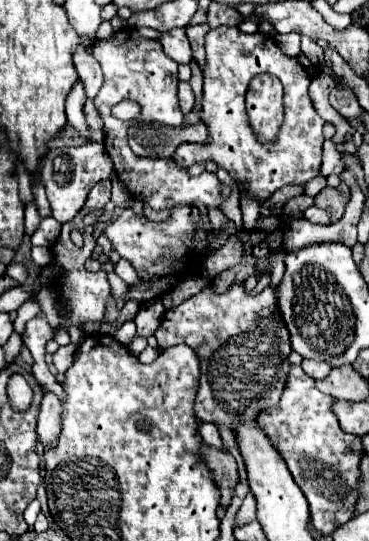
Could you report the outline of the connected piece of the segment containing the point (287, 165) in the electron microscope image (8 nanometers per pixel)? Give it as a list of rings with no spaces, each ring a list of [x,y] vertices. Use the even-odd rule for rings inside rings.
[[[218,26],[212,28],[206,36],[206,64],[202,68],[204,72],[204,96],[202,96],[202,110],[200,110],[200,120],[206,124],[208,128],[208,142],[206,144],[182,144],[176,152],[174,152],[174,162],[182,168],[188,168],[196,162],[216,162],[220,168],[224,168],[230,178],[250,196],[256,200],[268,200],[278,188],[282,188],[284,184],[306,184],[308,180],[312,180],[314,176],[320,174],[320,164],[322,164],[322,126],[326,124],[318,112],[312,106],[312,100],[308,96],[308,86],[310,86],[310,76],[304,72],[304,68],[298,64],[296,58],[286,56],[276,42],[270,36],[264,36],[262,32],[254,32],[254,34],[244,34],[238,28],[230,28],[230,26]],[[258,74],[272,74],[276,76],[282,86],[284,86],[284,122],[282,128],[276,136],[274,142],[262,142],[250,122],[248,122],[248,114],[246,114],[246,106],[244,106],[244,94],[248,88],[248,82],[252,80],[252,76]]]

